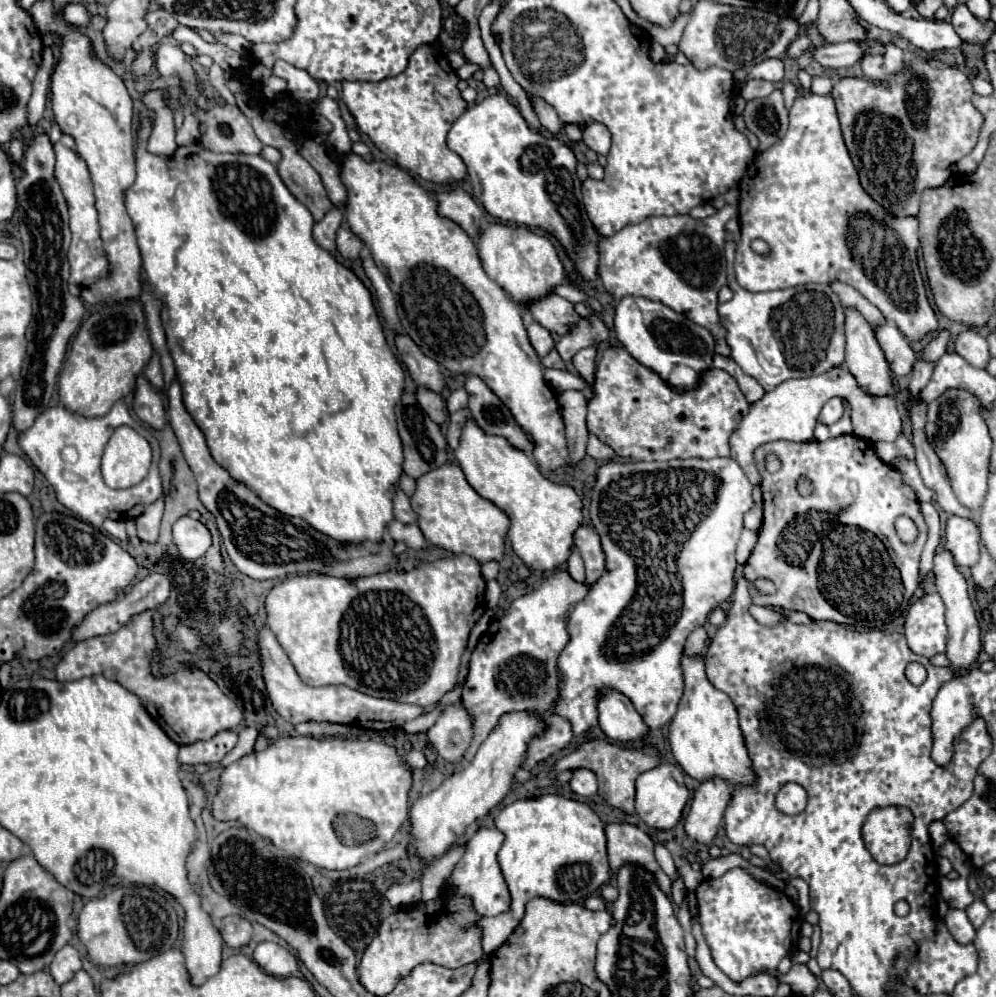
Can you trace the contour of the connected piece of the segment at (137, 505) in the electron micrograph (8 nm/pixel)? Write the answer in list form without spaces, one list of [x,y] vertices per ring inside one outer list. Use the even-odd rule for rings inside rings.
[[[122,401],[114,403],[108,415],[94,417],[94,419],[78,417],[60,405],[50,407],[36,417],[36,423],[28,431],[20,433],[18,443],[22,451],[30,457],[30,461],[40,469],[40,473],[44,473],[48,483],[54,487],[56,499],[66,509],[70,509],[76,517],[80,517],[82,521],[88,521],[96,529],[102,527],[104,519],[136,519],[144,511],[146,505],[164,497],[162,479],[158,475],[158,459],[160,459],[158,441],[146,427],[142,427],[140,423],[132,419],[132,415],[128,413]],[[120,425],[128,425],[134,431],[138,431],[142,437],[150,441],[154,449],[152,469],[148,477],[130,489],[110,489],[104,483],[102,473],[100,473],[100,457],[102,457],[104,445],[108,443],[114,429]]]

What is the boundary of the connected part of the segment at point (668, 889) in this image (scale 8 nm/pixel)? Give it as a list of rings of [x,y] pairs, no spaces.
[[[618,823],[618,825],[606,825],[606,837],[608,837],[610,869],[614,873],[618,873],[622,865],[640,865],[656,877],[660,889],[666,893],[668,899],[672,899],[672,881],[658,865],[654,857],[654,841],[648,837],[648,833],[644,833],[634,825]]]

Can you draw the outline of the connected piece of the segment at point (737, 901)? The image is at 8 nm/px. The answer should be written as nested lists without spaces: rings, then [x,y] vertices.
[[[730,869],[718,879],[704,879],[696,889],[698,897],[698,921],[710,947],[714,963],[732,979],[742,981],[764,969],[776,969],[784,957],[790,957],[796,947],[796,933],[800,931],[800,917],[796,917],[794,903],[778,889],[770,889],[766,883],[756,881],[742,869]]]

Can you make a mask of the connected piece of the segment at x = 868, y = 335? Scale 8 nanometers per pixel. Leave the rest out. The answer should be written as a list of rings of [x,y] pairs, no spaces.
[[[844,309],[846,315],[846,361],[844,365],[850,369],[850,373],[856,377],[858,385],[862,385],[868,393],[872,395],[886,395],[892,391],[892,381],[890,381],[890,369],[884,357],[884,351],[880,349],[880,343],[876,341],[876,331],[874,327],[856,313],[856,309]]]

